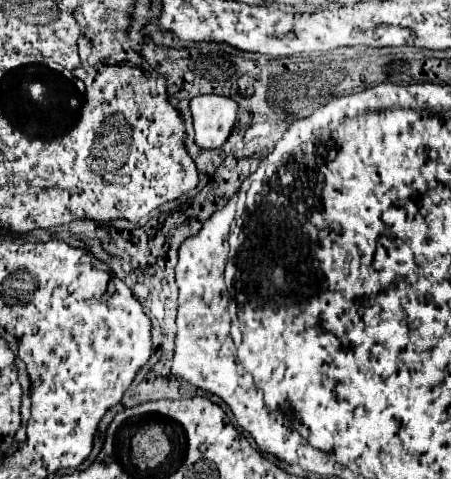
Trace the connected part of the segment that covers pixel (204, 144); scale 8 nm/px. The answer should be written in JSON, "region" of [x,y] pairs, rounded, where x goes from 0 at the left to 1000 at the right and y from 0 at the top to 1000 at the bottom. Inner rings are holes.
{"region":[[[443,198],[421,211],[435,299],[448,311],[488,311],[510,286],[528,219],[510,203]]]}

